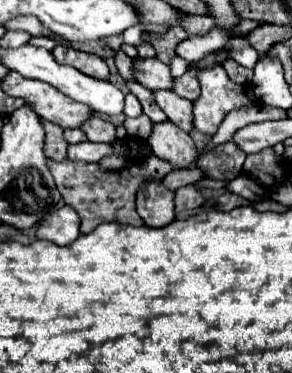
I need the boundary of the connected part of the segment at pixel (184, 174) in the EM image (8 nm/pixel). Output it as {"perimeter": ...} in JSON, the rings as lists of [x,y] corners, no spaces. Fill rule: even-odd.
{"perimeter":[[[192,167],[192,169],[178,169],[178,171],[172,171],[168,173],[164,179],[162,179],[162,185],[166,185],[170,191],[178,189],[178,187],[184,187],[184,185],[192,185],[196,181],[200,181],[204,175],[198,167]]]}

